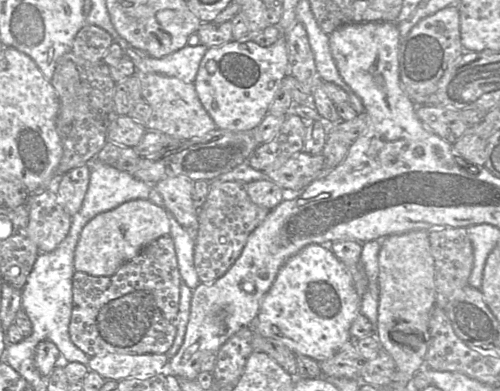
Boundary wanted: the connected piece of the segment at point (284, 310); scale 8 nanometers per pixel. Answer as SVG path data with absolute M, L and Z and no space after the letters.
M309 244L290 257L281 267L274 283L264 296L255 318L255 332L282 342L295 355L305 355L318 362L334 356L351 340L350 326L360 314L361 298L356 292L349 269L329 247Z

